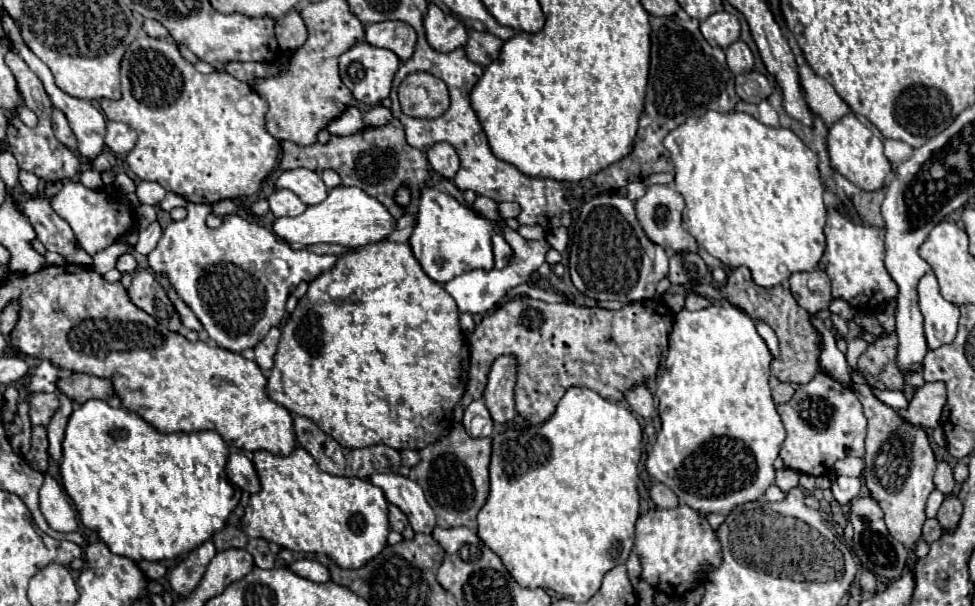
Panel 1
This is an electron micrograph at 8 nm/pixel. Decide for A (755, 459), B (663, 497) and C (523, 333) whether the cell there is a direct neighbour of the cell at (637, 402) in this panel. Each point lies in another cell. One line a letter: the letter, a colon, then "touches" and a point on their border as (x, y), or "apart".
A: touches (654, 401)
B: apart
C: touches (632, 387)

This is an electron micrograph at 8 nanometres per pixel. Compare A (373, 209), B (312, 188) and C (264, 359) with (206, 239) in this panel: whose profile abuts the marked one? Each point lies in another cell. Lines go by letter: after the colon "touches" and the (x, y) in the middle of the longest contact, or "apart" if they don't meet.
A: touches (281, 238)
B: apart
C: touches (266, 334)

